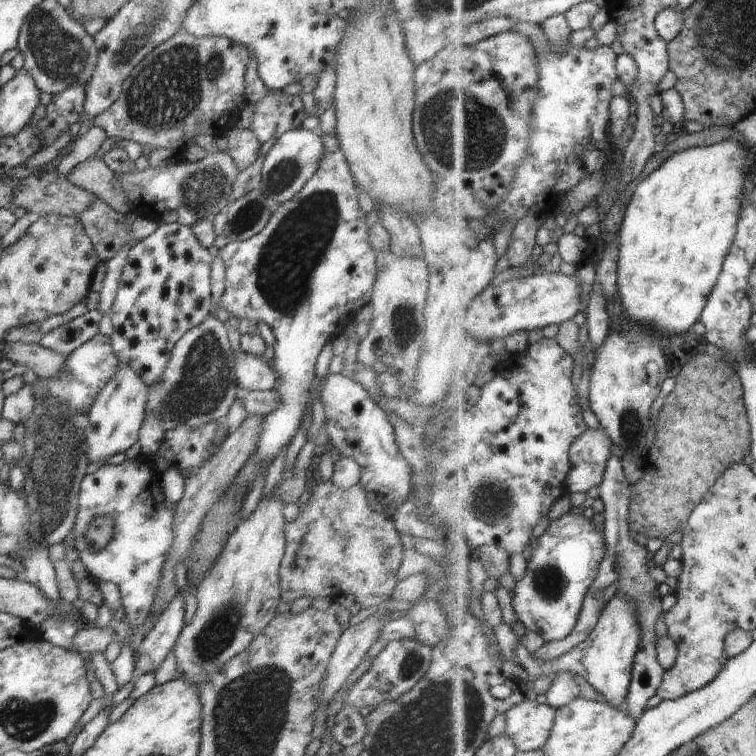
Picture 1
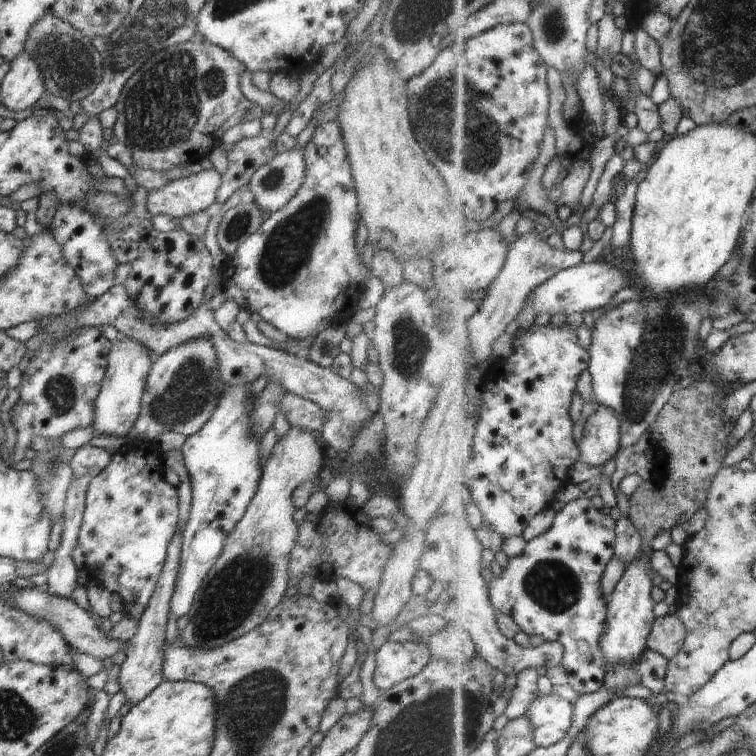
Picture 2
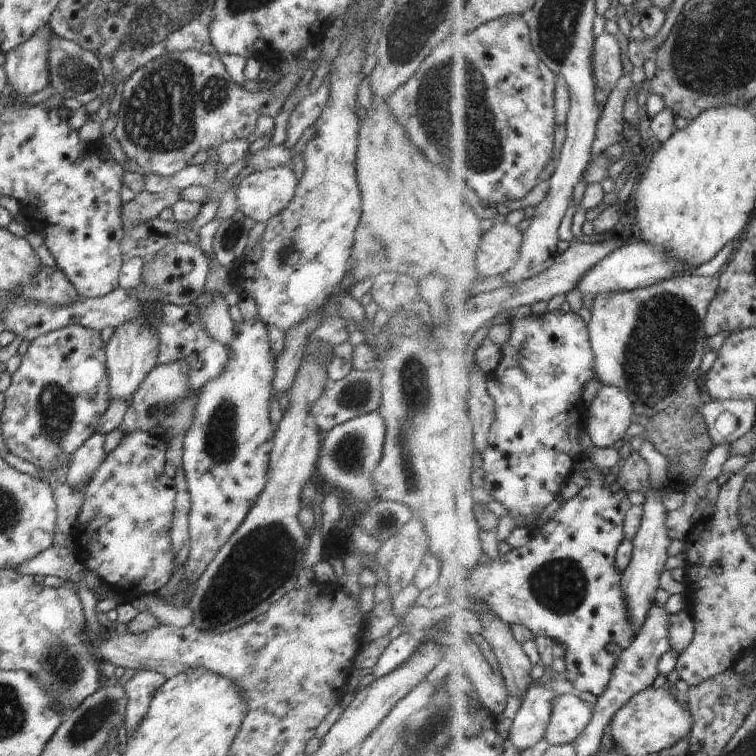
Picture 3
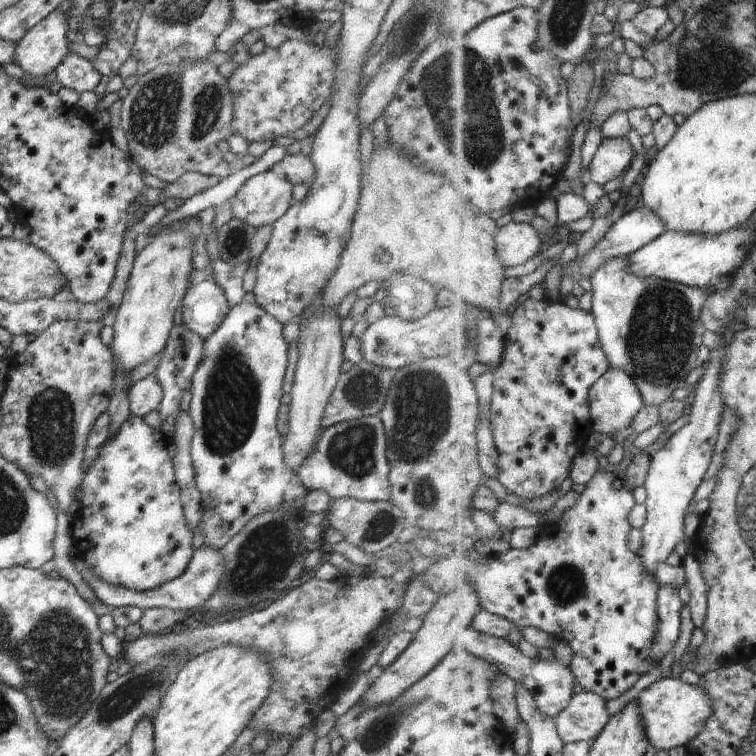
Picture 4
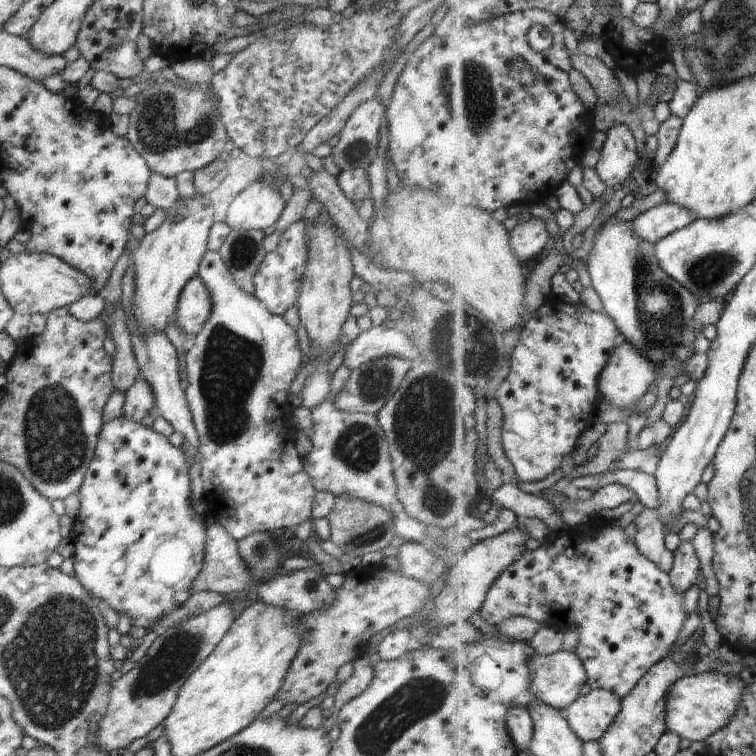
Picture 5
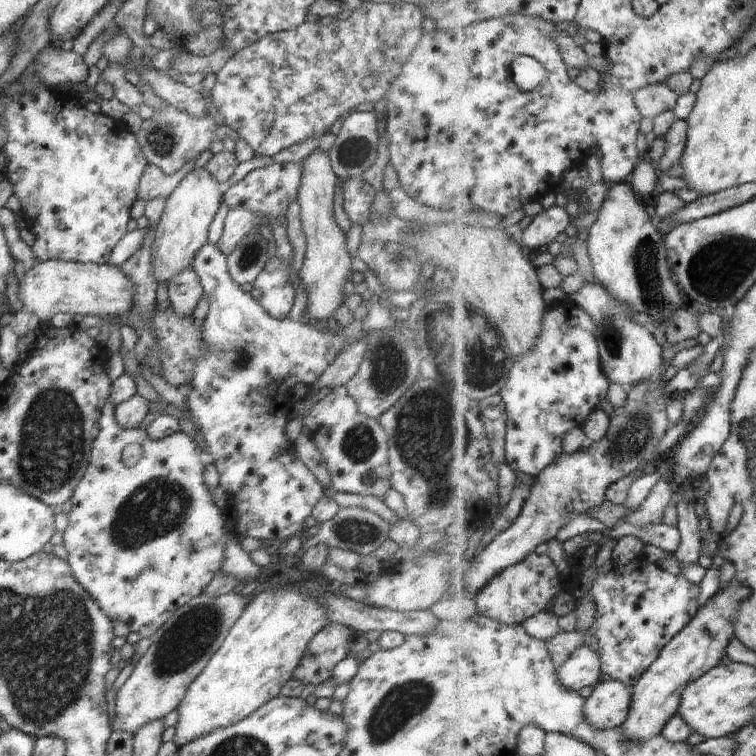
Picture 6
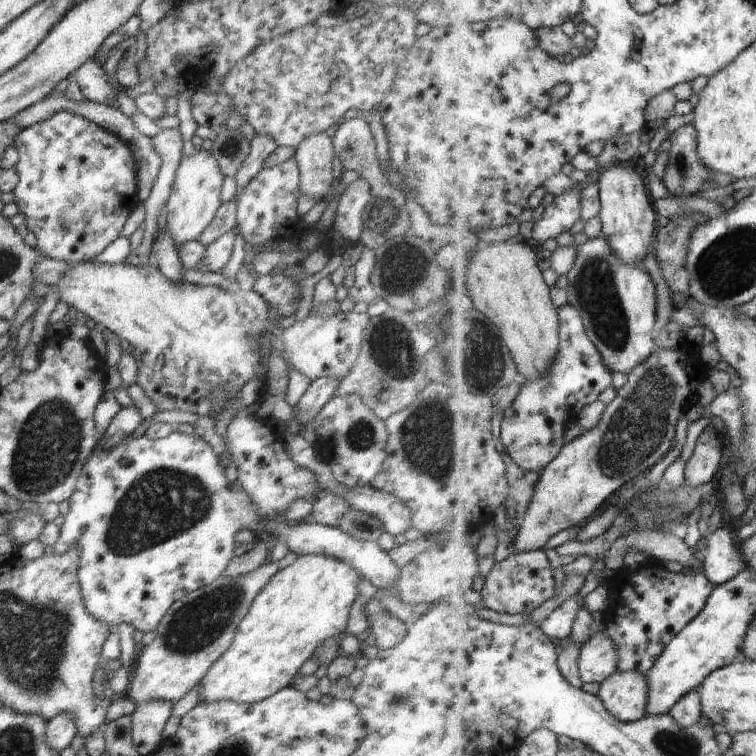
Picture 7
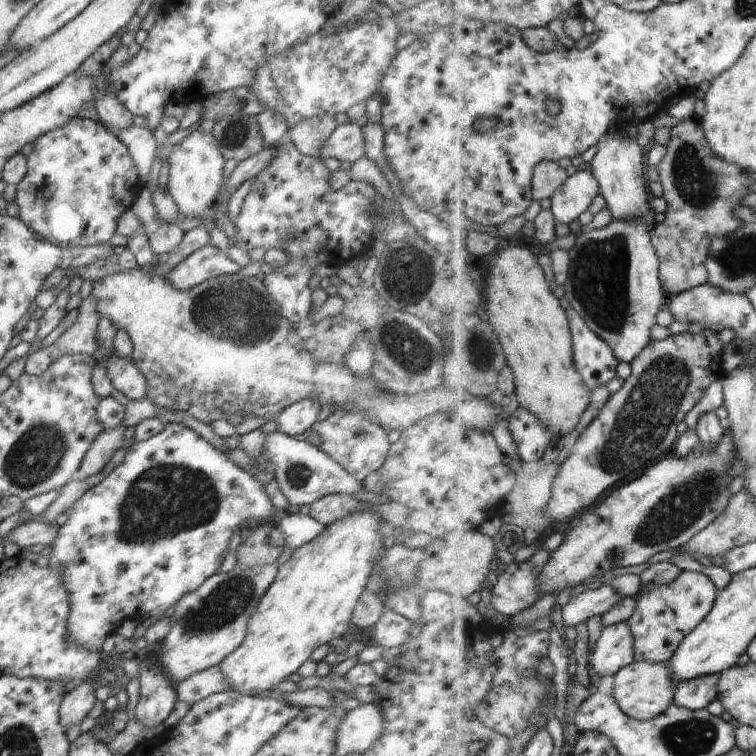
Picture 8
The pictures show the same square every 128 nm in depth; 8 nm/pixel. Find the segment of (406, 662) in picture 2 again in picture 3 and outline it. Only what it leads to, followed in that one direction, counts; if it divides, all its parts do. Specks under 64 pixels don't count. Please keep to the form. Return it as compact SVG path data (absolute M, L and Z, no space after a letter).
M403 633L398 638L392 639L373 667L375 678L382 678L396 670L404 660L412 656L416 646L419 646L419 638L409 633Z

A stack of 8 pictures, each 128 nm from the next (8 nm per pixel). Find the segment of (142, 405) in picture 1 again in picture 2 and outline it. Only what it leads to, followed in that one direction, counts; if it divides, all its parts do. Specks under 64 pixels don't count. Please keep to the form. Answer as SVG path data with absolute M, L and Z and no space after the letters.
M119 336L112 342L112 348L108 352L105 377L94 403L92 428L96 430L96 435L110 436L110 438L128 436L128 432L132 430L134 422L140 414L144 386L154 359L155 357L151 356L149 349L138 340Z

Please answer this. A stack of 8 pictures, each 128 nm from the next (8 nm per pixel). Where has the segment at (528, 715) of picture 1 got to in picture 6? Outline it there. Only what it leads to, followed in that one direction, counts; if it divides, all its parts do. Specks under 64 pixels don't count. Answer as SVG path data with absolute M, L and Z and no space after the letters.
M618 680L602 681L586 705L588 720L600 730L618 728L630 718L634 690Z

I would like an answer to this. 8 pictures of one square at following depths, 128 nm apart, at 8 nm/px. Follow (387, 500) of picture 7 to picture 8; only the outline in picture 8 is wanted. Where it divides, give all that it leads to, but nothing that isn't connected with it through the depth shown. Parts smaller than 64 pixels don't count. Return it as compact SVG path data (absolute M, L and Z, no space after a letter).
M279 431L266 436L268 438L264 442L264 458L266 462L272 464L274 478L282 494L296 508L304 504L312 504L318 498L328 494L346 494L354 498L364 494L365 489L359 480L348 474L328 454L306 442L306 437L289 437Z

